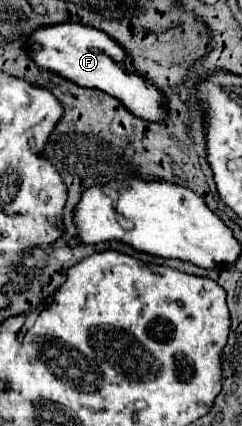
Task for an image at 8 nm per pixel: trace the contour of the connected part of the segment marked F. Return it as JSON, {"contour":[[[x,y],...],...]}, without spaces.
{"contour":[[[62,23],[52,27],[40,27],[28,39],[28,49],[30,57],[40,67],[74,81],[80,87],[106,91],[108,95],[122,101],[122,105],[126,105],[136,117],[142,117],[144,121],[166,121],[166,95],[148,77],[142,77],[142,73],[138,73],[132,67],[130,53],[126,53],[126,49],[122,49],[110,35],[94,27]]]}

